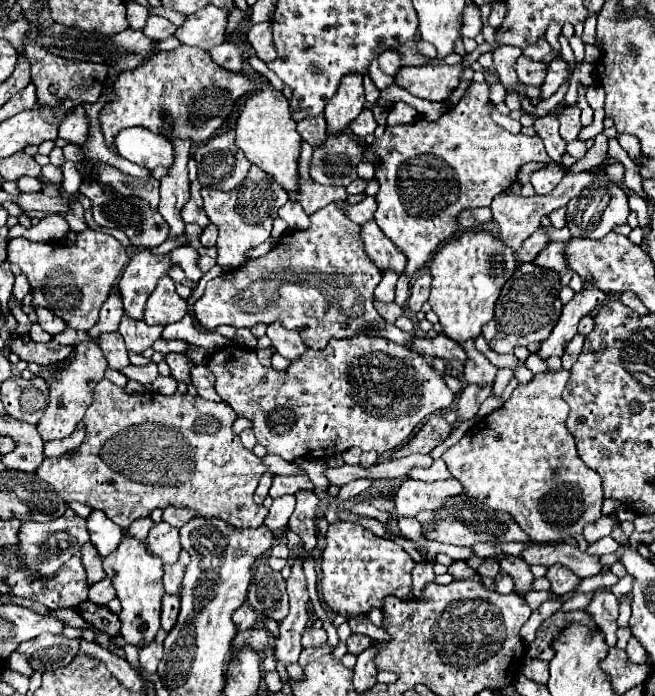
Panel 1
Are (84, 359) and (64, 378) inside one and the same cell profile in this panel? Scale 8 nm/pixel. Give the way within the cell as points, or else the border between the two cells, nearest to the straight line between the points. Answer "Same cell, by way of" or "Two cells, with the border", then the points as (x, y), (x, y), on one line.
Same cell, by way of (80, 375)

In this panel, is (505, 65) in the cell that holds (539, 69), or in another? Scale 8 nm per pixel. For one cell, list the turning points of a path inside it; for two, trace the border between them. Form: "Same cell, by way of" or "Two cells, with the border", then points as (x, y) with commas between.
Two cells, with the border (522, 54), (517, 59), (515, 65), (515, 69), (517, 70), (517, 75), (519, 76), (519, 79), (521, 79), (523, 83), (539, 86), (540, 88)

